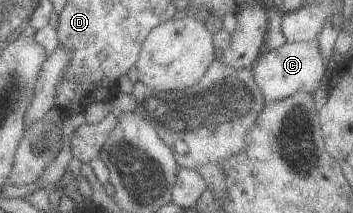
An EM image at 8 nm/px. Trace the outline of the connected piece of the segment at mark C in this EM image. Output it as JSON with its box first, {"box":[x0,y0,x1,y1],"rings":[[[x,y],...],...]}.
{"box":[250,38,325,103],"rings":[[[311,38],[311,40],[285,42],[279,48],[268,51],[266,54],[259,53],[250,70],[254,84],[259,88],[264,103],[267,103],[287,98],[295,92],[312,94],[323,78],[325,68],[319,53],[317,38]]]}

